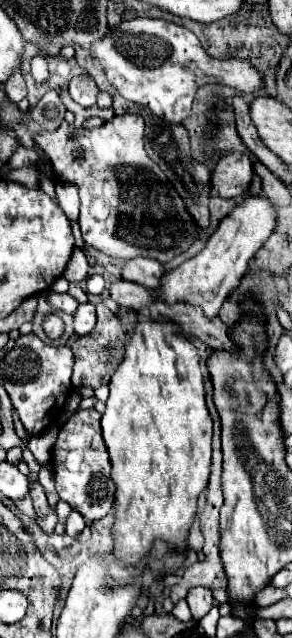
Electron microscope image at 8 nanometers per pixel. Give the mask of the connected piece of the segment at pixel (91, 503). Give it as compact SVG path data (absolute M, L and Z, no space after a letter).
M93 407L71 417L59 431L51 459L59 499L67 501L89 521L105 517L115 507L115 483L111 479L111 461L101 437L99 419L101 415Z

